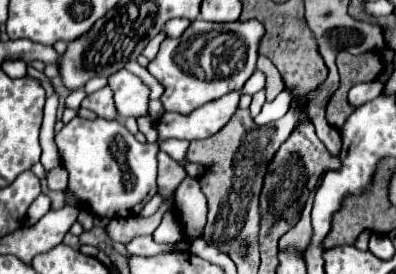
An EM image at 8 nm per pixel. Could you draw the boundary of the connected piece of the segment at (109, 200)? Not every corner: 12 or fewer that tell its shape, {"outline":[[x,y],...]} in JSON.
{"outline":[[118,120],[58,134],[68,190],[100,218],[157,194],[158,144]]}

